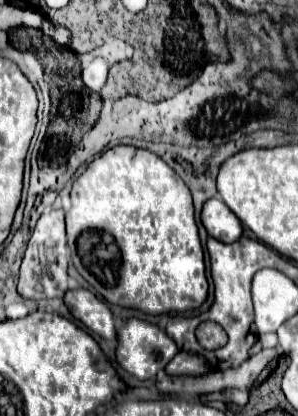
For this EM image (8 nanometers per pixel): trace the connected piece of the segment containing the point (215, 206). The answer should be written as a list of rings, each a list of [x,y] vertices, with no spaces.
[[[213,197],[211,201],[207,201],[207,205],[203,205],[201,223],[211,237],[223,243],[233,243],[243,233],[241,221],[219,197]]]

